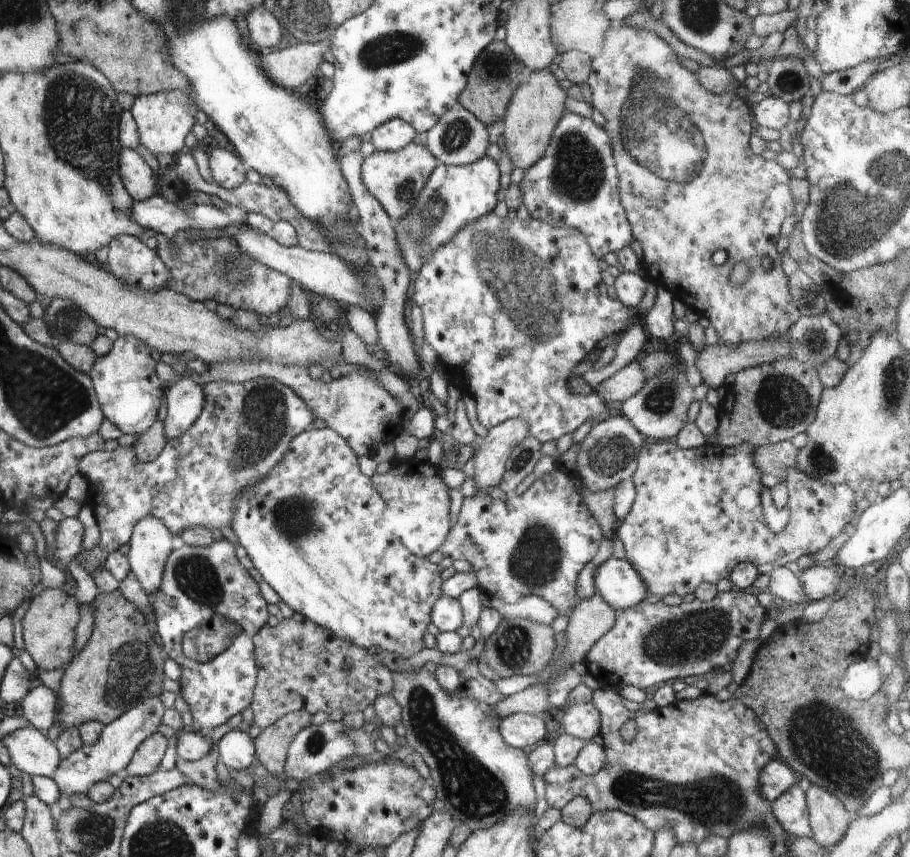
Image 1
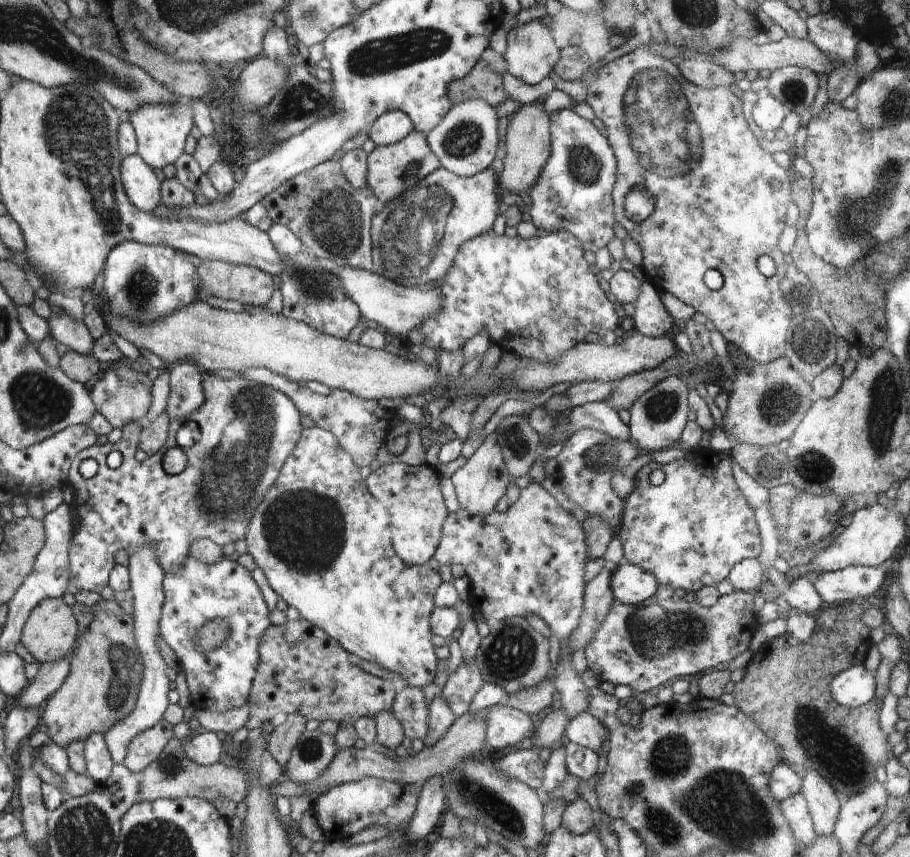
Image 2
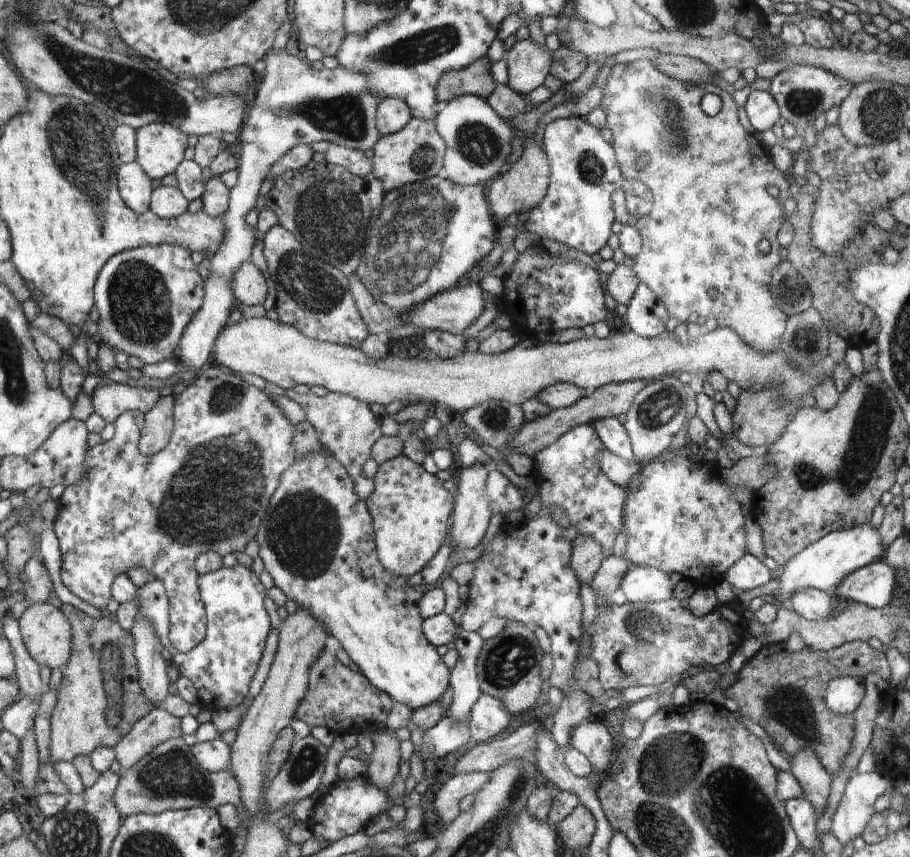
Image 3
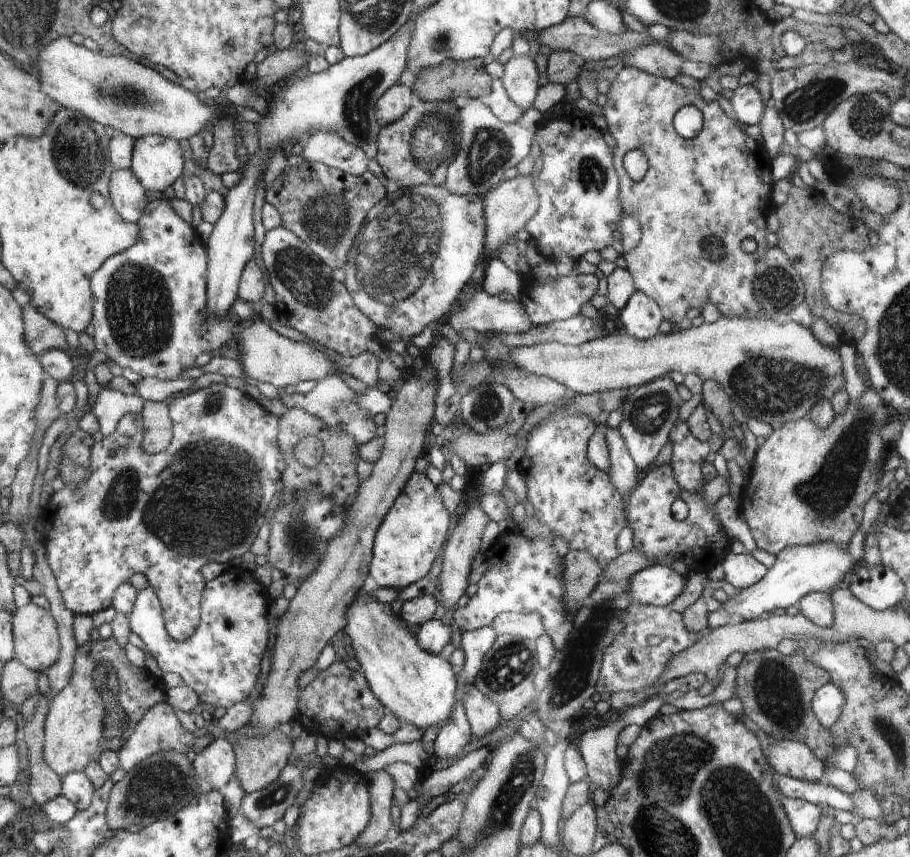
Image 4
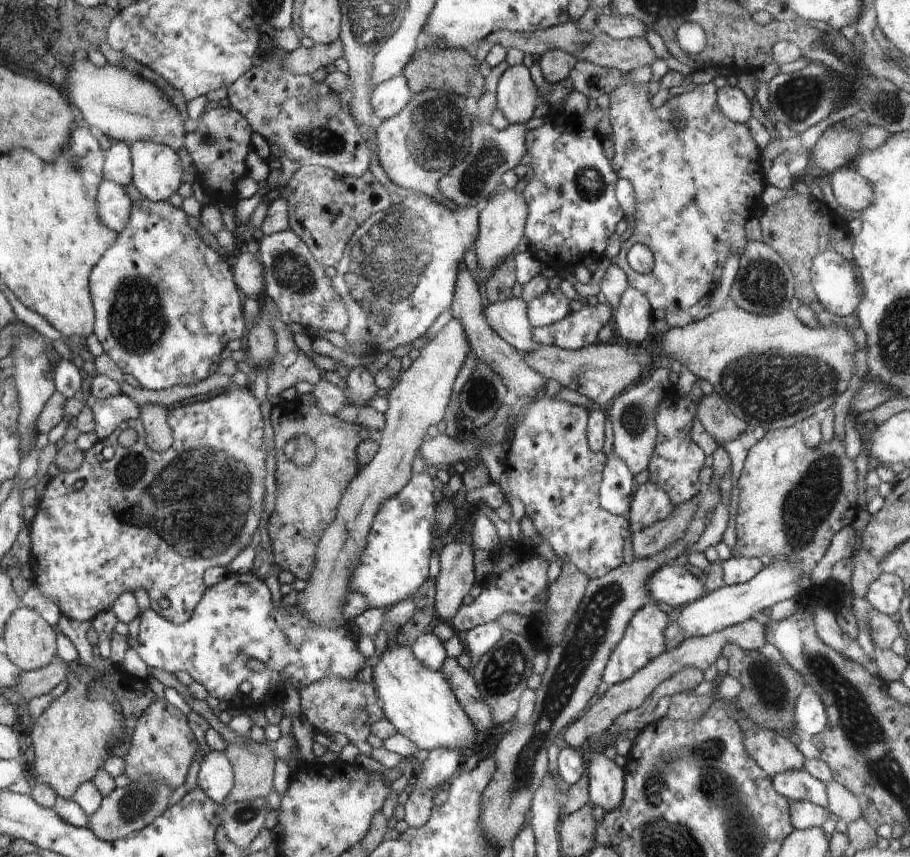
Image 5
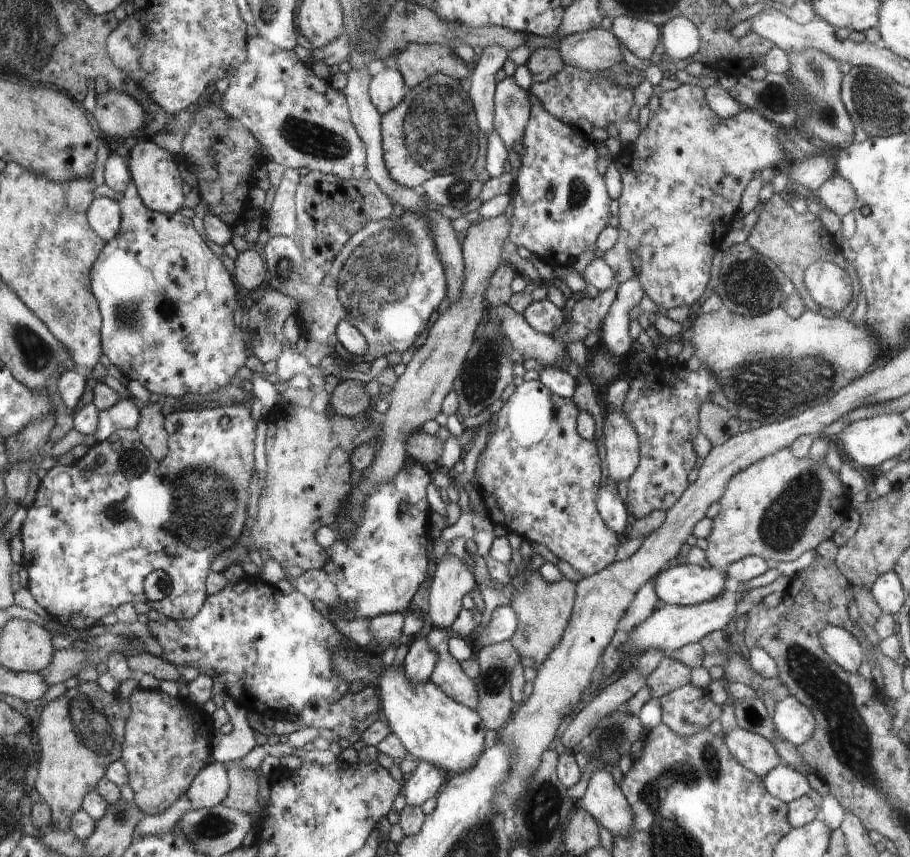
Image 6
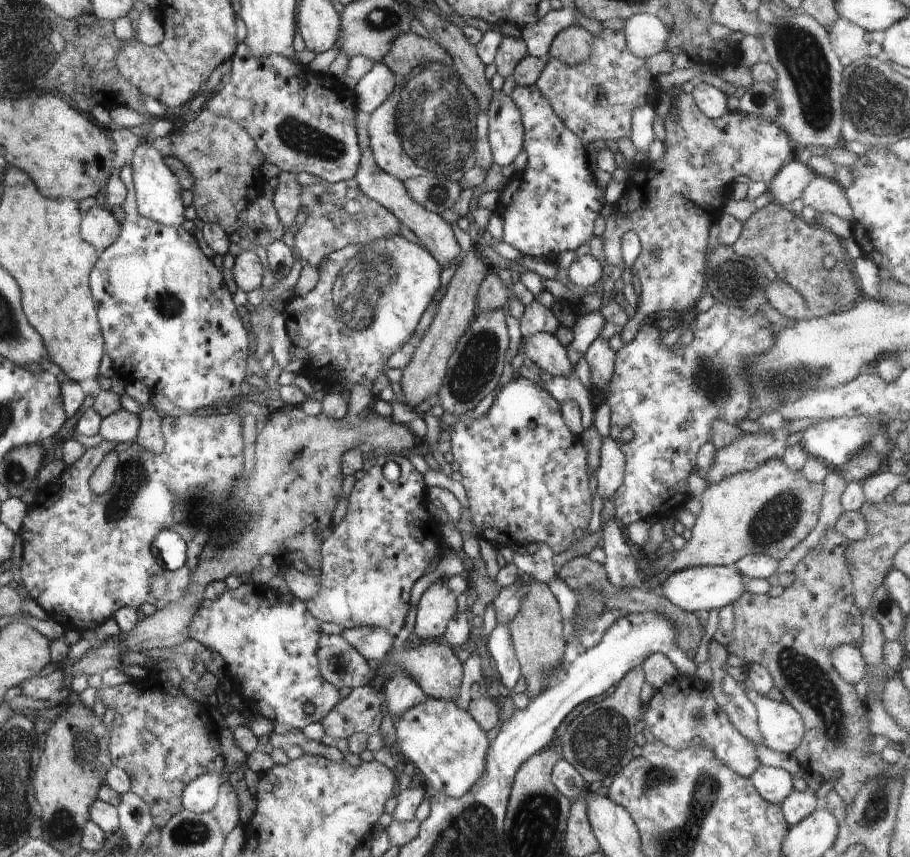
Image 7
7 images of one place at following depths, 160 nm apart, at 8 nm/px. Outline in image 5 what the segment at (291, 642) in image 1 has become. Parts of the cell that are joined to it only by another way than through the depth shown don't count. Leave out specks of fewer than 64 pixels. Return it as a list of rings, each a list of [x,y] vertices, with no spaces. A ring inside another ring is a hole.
[[[326,677],[299,690],[301,714],[319,732],[344,734],[349,742],[360,746],[371,734],[371,726],[385,718],[373,682],[354,678]]]

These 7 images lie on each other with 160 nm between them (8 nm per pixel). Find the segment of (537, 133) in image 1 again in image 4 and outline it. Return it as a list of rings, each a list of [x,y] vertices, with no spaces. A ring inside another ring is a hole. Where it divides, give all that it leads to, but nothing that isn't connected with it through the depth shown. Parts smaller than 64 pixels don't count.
[[[517,175],[513,180],[502,181],[498,187],[486,194],[486,197],[483,199],[483,205],[486,226],[484,250],[486,259],[489,259],[491,256],[497,256],[500,247],[504,244],[515,241],[518,232],[524,229],[530,218],[533,218],[538,211],[538,194],[536,194],[536,188],[534,188],[534,180],[532,180],[531,176]]]

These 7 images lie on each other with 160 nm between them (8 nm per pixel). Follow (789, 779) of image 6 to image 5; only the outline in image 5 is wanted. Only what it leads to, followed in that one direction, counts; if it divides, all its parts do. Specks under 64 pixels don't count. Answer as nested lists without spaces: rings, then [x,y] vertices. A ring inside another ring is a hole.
[[[806,770],[778,773],[772,780],[776,792],[788,800],[798,799],[813,802],[821,807],[827,806],[825,783]]]

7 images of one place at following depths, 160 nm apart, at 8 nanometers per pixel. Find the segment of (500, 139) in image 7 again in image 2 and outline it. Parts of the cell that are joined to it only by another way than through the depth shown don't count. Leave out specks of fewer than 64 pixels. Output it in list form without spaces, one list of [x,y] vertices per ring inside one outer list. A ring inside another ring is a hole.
[[[530,20],[520,24],[507,34],[507,48],[503,58],[508,62],[510,74],[525,84],[537,85],[553,71],[559,60],[556,47],[549,28],[540,20]]]

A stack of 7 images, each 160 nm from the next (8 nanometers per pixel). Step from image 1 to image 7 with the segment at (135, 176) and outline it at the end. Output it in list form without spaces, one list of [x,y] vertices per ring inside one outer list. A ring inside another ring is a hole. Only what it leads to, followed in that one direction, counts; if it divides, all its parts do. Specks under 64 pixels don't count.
[[[101,202],[86,212],[81,227],[82,238],[99,251],[108,249],[121,234],[121,224]]]

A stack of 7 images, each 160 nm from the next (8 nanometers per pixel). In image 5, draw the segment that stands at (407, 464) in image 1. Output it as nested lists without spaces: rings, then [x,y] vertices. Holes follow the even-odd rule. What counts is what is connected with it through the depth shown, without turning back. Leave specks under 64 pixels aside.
[[[416,473],[410,477],[406,486],[389,498],[379,510],[372,524],[368,536],[368,546],[363,551],[357,568],[352,572],[354,578],[351,581],[351,592],[359,592],[366,597],[370,608],[395,605],[405,601],[414,594],[426,578],[428,578],[428,565],[435,543],[443,536],[437,521],[437,501],[434,499],[434,485],[432,478],[424,473]],[[404,502],[410,502],[410,510],[402,507]]]

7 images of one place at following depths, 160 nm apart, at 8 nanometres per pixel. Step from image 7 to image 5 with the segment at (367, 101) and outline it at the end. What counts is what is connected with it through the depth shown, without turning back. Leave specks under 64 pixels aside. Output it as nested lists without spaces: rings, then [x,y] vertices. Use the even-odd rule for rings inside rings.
[[[393,76],[381,82],[372,91],[373,114],[377,120],[385,121],[396,116],[412,97],[406,77]]]

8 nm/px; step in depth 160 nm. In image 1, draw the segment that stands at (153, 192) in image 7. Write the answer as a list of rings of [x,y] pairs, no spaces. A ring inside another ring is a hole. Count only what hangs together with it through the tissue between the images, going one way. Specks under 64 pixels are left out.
[[[180,90],[141,95],[135,99],[130,112],[138,127],[140,144],[155,156],[157,154],[170,154],[174,157],[176,152],[182,150],[184,138],[192,130],[197,106],[195,101]]]

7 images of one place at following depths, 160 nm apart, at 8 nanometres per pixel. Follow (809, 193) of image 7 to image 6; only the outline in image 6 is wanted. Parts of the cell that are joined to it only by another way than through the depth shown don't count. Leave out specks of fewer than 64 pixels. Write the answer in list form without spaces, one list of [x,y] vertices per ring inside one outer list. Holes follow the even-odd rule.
[[[838,174],[826,180],[817,194],[822,207],[829,208],[840,217],[846,216],[855,208],[857,196],[854,187]]]

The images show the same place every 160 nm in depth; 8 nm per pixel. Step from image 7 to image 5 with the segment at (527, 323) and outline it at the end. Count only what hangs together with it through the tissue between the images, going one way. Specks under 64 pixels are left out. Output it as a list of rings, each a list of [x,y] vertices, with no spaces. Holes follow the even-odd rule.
[[[559,288],[539,294],[527,302],[530,324],[533,328],[542,328],[562,320],[571,310],[570,301]]]

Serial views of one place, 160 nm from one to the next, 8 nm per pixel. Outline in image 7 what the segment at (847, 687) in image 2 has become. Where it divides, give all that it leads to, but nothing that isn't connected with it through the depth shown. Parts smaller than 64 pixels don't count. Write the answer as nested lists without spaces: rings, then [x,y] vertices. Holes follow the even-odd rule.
[[[744,688],[749,706],[757,712],[757,722],[765,746],[776,752],[792,754],[805,735],[802,715],[784,700],[775,701],[757,693],[754,688]]]

